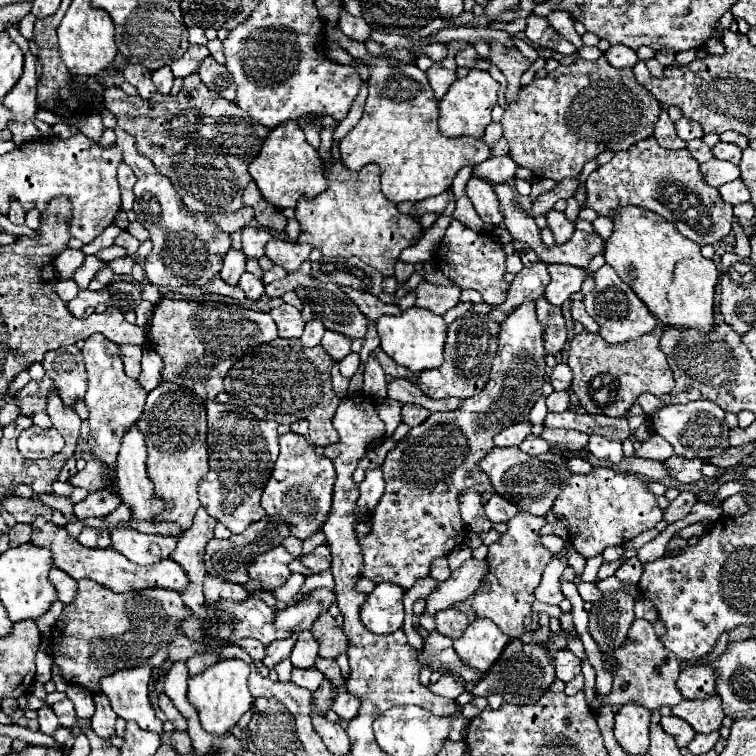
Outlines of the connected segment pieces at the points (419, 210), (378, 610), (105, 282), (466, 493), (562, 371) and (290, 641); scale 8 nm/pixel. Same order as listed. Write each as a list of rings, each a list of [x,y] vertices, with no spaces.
[[[448,191],[442,193],[442,195],[438,195],[438,197],[424,199],[424,201],[420,201],[420,203],[414,205],[414,211],[412,211],[410,215],[412,215],[412,217],[422,217],[424,213],[442,213],[442,211],[446,209],[446,203],[448,203],[450,199],[454,199],[454,197],[452,197]]]
[[[378,583],[376,589],[368,595],[364,609],[360,611],[366,629],[376,635],[398,631],[404,623],[402,595],[402,587],[396,587],[394,583]]]
[[[102,269],[102,271],[98,271],[96,277],[90,281],[88,289],[92,289],[92,291],[100,291],[100,289],[108,287],[112,281],[116,281],[116,275],[112,275],[112,271],[108,271],[108,269]]]
[[[464,489],[458,497],[460,501],[460,513],[465,527],[468,531],[482,533],[492,529],[492,523],[486,519],[482,507],[482,495],[474,489]]]
[[[558,363],[550,375],[550,383],[552,383],[554,391],[566,391],[570,387],[570,381],[572,381],[570,367],[566,363]]]
[[[294,633],[294,635],[288,637],[288,639],[278,639],[276,643],[266,645],[266,655],[264,655],[262,663],[264,663],[268,669],[272,669],[276,663],[280,663],[282,659],[286,659],[286,657],[290,655],[294,643],[296,643],[296,637],[298,637],[298,633]]]

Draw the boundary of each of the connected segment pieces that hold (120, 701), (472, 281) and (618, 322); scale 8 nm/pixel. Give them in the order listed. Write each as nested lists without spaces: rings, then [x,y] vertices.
[[[134,667],[116,671],[104,679],[100,679],[102,693],[108,695],[112,709],[118,717],[126,721],[136,721],[140,729],[154,731],[160,737],[164,735],[162,721],[154,715],[154,709],[148,701],[148,681],[150,667]]]
[[[452,221],[446,229],[446,235],[438,247],[436,253],[438,261],[436,265],[440,271],[452,279],[462,289],[474,289],[482,295],[482,299],[490,305],[500,305],[506,299],[506,293],[510,289],[510,283],[504,281],[506,275],[506,253],[502,249],[502,243],[496,241],[490,235],[476,233],[468,227],[464,227],[460,221]]]
[[[610,265],[600,267],[594,275],[596,287],[584,297],[584,305],[588,315],[600,325],[600,337],[608,343],[624,343],[630,339],[636,339],[640,335],[650,333],[658,321],[656,317],[646,309],[646,305],[636,297],[636,293],[616,275],[616,271]]]

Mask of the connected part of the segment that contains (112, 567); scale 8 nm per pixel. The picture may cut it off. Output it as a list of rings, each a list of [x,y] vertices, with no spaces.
[[[42,517],[34,519],[30,525],[32,525],[30,543],[36,545],[36,547],[50,549],[52,551],[52,565],[62,569],[64,573],[68,573],[72,579],[88,577],[88,579],[104,585],[104,587],[110,587],[116,593],[134,591],[134,589],[148,589],[148,587],[164,587],[164,589],[170,587],[174,591],[180,591],[180,587],[184,587],[184,583],[188,583],[184,569],[180,565],[176,565],[172,559],[164,559],[164,561],[158,561],[154,565],[142,567],[142,565],[128,561],[124,555],[120,555],[112,547],[108,547],[108,549],[82,547],[74,537],[68,535],[68,531],[64,527],[58,527],[52,521],[44,521]]]

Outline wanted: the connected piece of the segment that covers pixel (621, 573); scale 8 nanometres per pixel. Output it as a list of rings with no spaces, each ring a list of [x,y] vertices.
[[[632,557],[628,559],[618,571],[616,571],[616,577],[624,583],[638,583],[640,581],[640,575],[642,575],[642,563],[638,561],[638,557]]]

